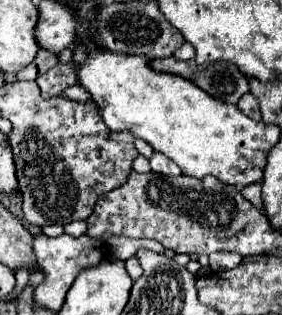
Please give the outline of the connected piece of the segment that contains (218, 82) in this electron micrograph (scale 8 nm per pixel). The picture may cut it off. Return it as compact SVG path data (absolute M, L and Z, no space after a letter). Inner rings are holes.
M166 57L166 59L154 59L150 65L156 71L174 73L174 75L180 75L180 77L196 83L208 95L212 95L214 99L224 101L224 103L236 105L240 101L240 97L250 91L248 77L242 75L234 63L228 63L228 61L198 65L194 59L180 61L174 57Z

